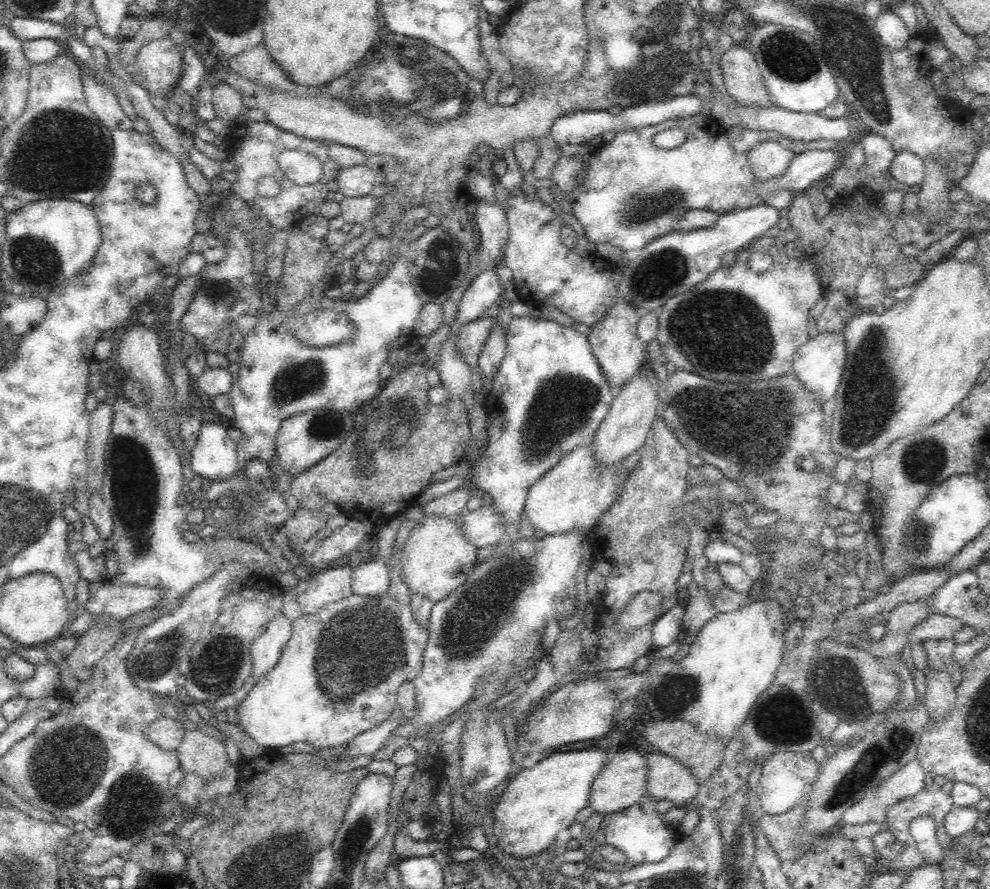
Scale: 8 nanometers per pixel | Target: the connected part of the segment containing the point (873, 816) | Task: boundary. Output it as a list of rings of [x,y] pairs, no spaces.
[[[915,758],[904,768],[886,778],[860,802],[850,806],[838,822],[838,827],[862,825],[866,822],[884,822],[893,805],[913,798],[925,789],[925,774]]]

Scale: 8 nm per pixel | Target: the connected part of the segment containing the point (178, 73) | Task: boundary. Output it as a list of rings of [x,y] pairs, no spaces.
[[[168,35],[150,39],[142,46],[134,62],[127,66],[128,74],[144,77],[146,90],[152,97],[164,97],[182,78],[181,51]]]

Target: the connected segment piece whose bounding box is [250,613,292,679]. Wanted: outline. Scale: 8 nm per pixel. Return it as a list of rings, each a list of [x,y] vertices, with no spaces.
[[[283,614],[274,616],[262,634],[250,646],[252,674],[259,679],[266,676],[280,660],[284,648],[292,636],[292,621]]]

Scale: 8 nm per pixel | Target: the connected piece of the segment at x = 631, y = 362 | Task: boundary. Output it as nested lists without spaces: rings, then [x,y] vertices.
[[[618,296],[617,304],[606,312],[606,317],[598,325],[586,330],[592,354],[601,368],[606,382],[612,388],[621,389],[626,382],[630,382],[634,376],[641,374],[640,366],[644,361],[646,344],[642,343],[637,336],[640,314],[641,311],[638,310],[638,307],[626,303]]]

